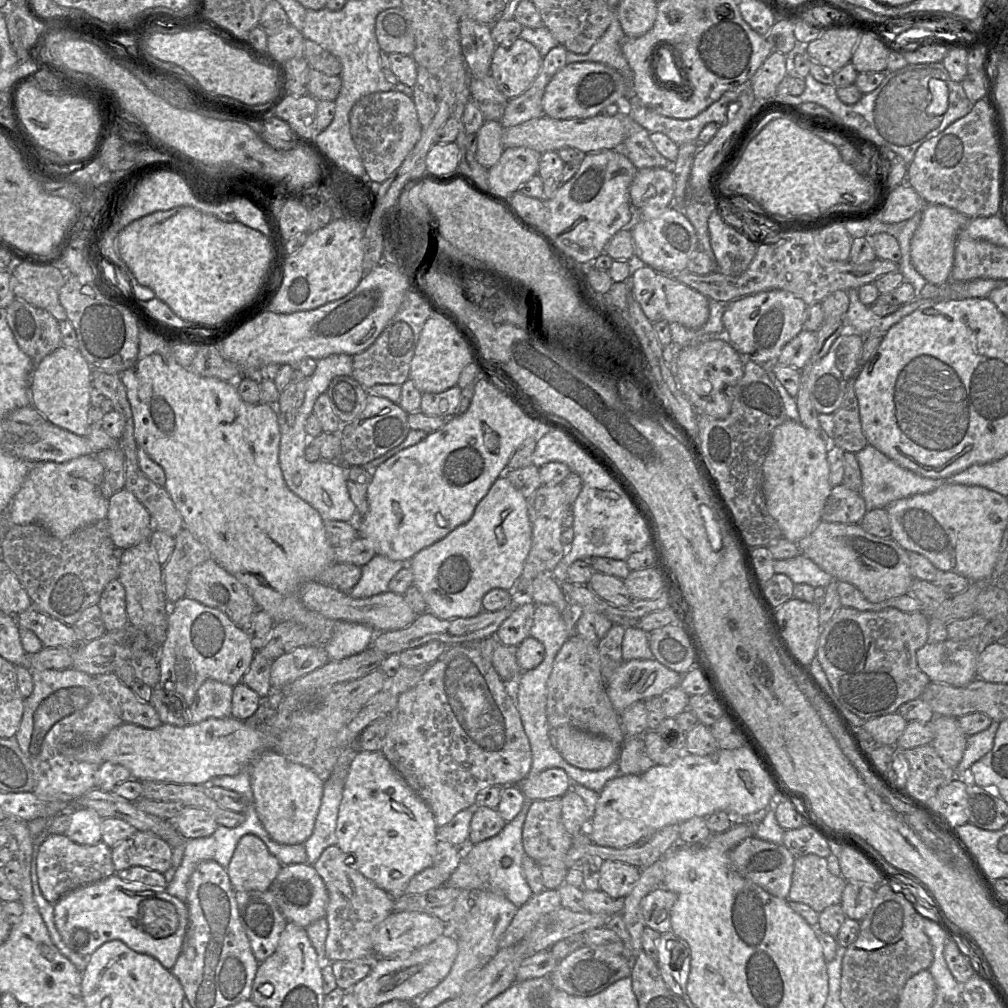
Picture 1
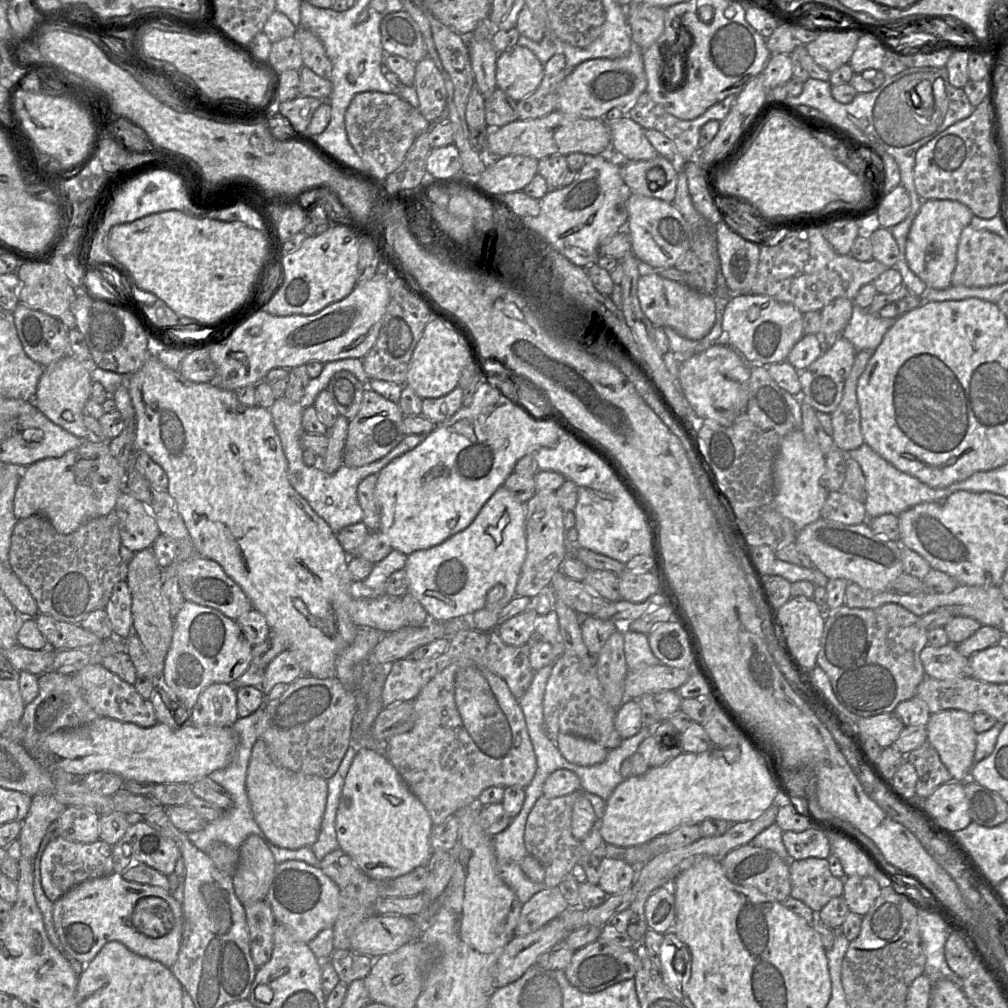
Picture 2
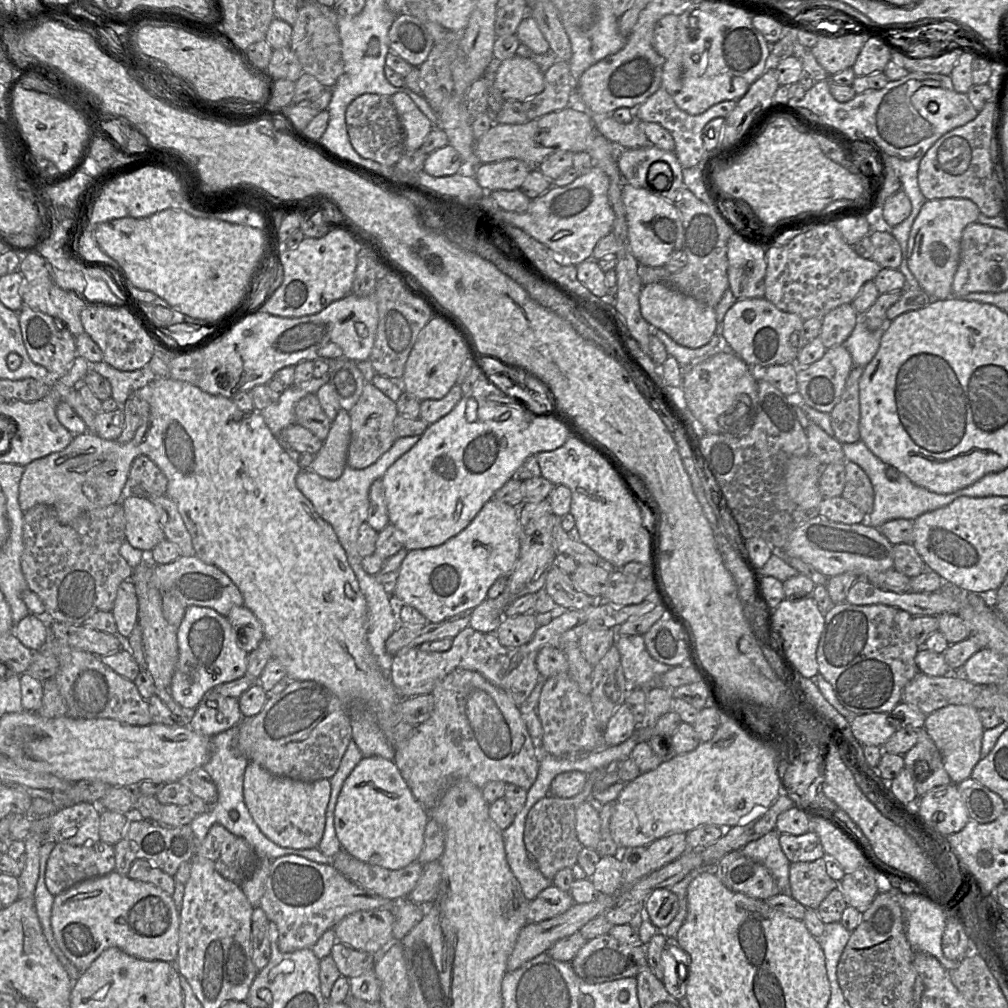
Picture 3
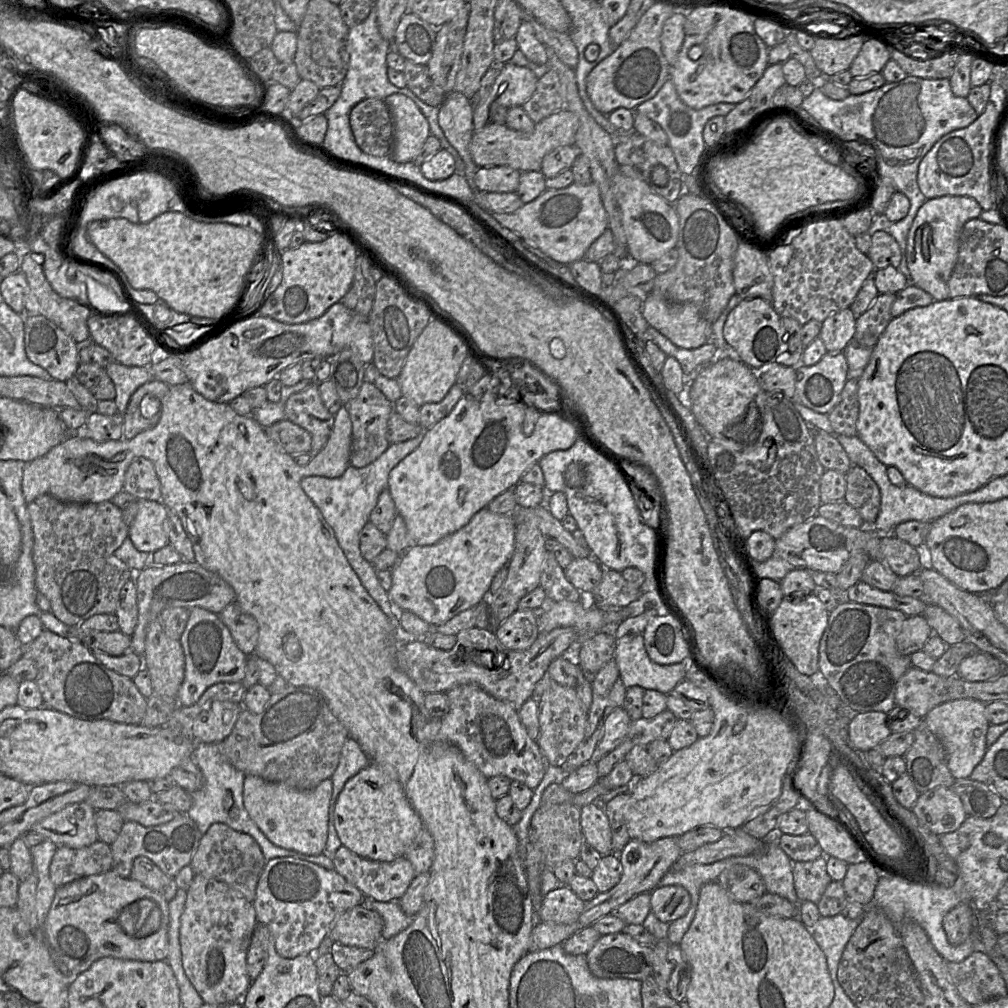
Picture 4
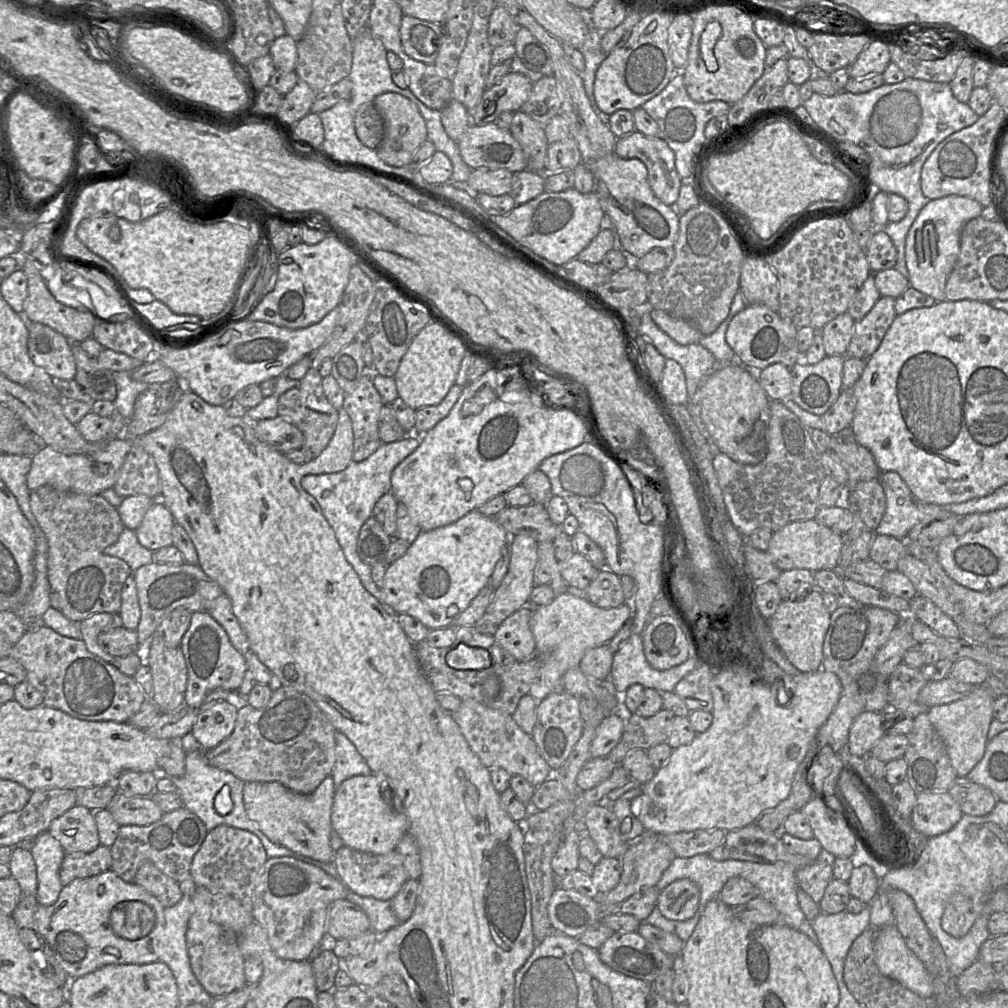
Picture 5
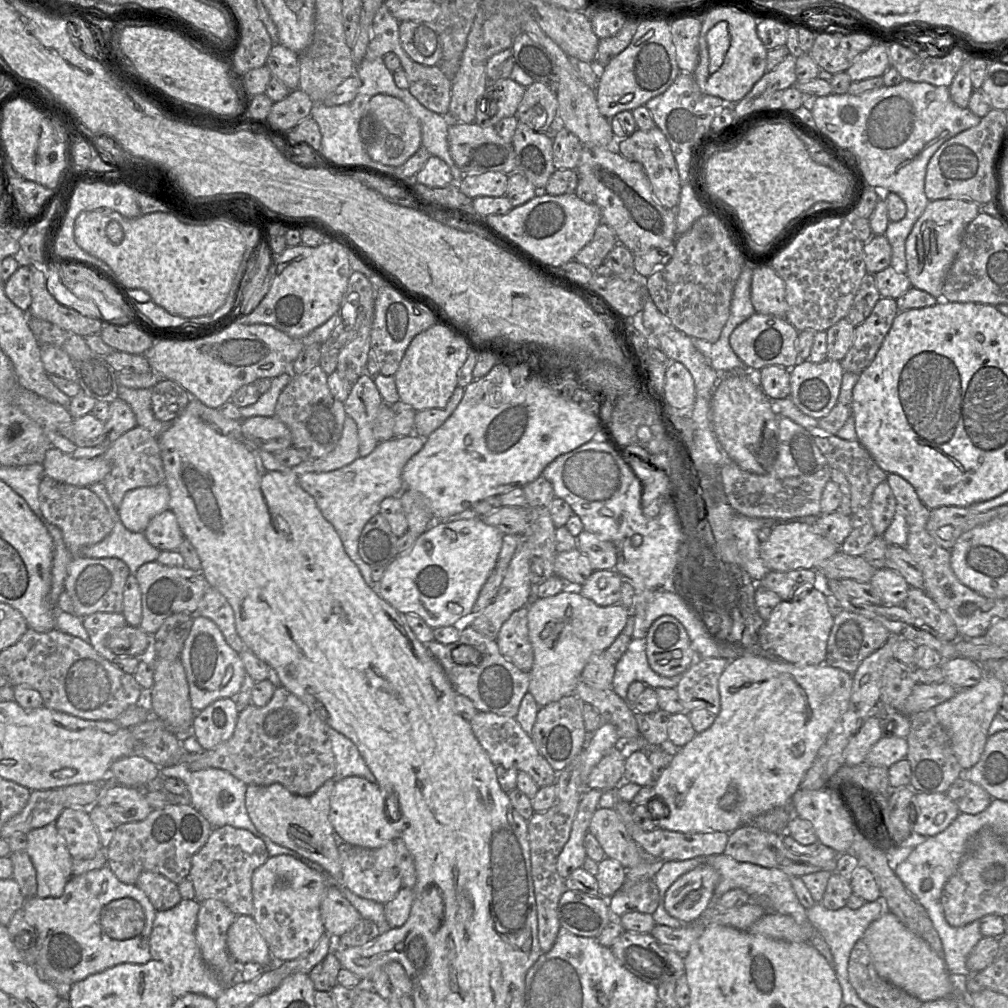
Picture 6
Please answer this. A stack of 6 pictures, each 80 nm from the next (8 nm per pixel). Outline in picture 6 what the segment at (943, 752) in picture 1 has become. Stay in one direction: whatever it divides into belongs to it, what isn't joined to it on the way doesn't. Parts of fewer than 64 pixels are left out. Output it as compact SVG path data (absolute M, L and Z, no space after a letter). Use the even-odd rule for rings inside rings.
M985 674L975 686L958 690L952 698L933 708L939 723L949 736L953 753L962 769L971 768L980 759L988 738L989 726L1006 692L1007 686L1001 680Z

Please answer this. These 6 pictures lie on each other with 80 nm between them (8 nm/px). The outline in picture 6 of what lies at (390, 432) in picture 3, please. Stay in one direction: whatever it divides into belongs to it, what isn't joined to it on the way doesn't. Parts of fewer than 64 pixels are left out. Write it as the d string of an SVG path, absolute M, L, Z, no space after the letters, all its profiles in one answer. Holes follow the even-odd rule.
M363 373L353 384L344 402L346 415L357 425L359 457L368 456L379 443L374 436L374 422L382 402L374 377L367 373Z

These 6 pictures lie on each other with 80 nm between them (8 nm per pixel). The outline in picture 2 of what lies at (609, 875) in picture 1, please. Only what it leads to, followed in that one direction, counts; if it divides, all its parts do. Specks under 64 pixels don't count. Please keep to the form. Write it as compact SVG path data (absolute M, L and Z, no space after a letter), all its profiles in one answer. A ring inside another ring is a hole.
M603 857L600 859L598 886L609 895L625 891L633 884L637 870L622 859Z

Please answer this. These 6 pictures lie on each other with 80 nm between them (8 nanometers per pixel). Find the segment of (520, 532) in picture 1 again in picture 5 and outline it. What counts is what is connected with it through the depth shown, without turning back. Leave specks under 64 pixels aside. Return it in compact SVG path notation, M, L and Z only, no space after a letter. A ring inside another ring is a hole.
M477 510L446 526L422 531L402 557L387 565L382 586L384 606L395 614L405 613L418 619L430 630L453 627L453 622L489 584L497 562L509 548L509 542L510 535L505 529L493 517Z

